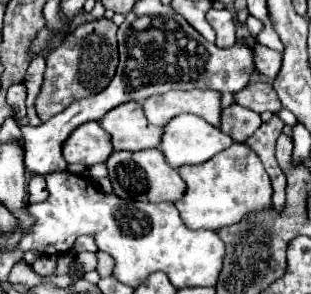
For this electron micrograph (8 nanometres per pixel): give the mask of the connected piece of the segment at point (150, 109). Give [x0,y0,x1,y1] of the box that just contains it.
[142,91,220,127]

